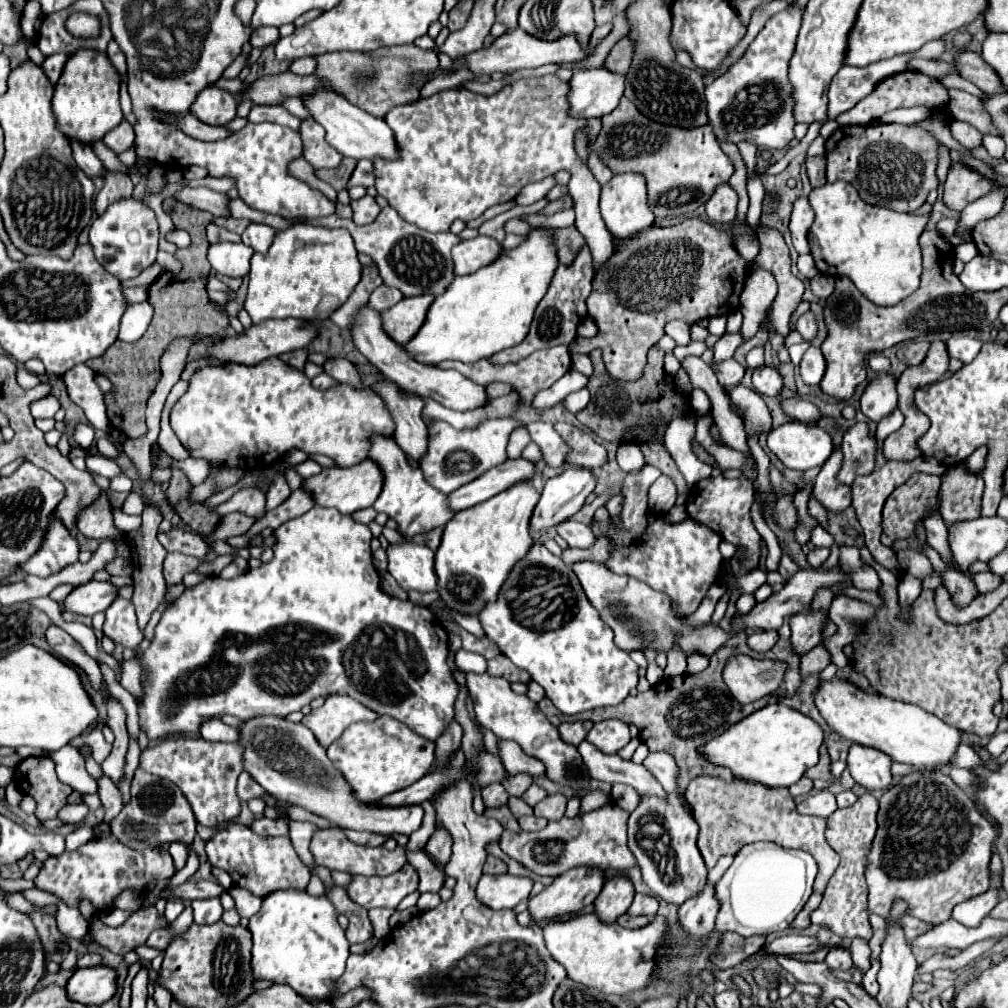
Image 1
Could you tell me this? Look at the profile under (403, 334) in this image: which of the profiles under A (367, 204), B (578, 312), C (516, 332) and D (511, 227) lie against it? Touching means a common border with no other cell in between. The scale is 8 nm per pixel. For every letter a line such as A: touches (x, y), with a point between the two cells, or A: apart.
A: apart
B: apart
C: touches (423, 322)
D: apart

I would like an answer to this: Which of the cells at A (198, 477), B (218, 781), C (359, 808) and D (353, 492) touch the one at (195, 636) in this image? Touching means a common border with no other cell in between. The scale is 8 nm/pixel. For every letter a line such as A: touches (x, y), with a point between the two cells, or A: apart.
A: apart
B: touches (175, 734)
C: touches (265, 716)
D: touches (334, 508)

